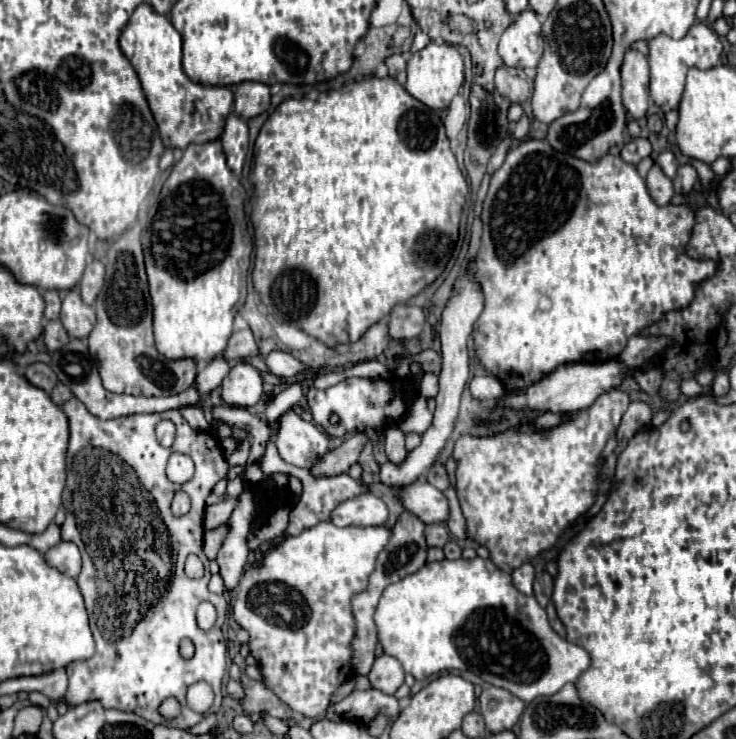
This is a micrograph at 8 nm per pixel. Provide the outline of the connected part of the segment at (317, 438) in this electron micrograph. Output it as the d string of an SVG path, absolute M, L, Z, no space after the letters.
M295 410L281 414L273 442L279 456L299 468L311 468L329 450L329 436L313 422L305 422Z

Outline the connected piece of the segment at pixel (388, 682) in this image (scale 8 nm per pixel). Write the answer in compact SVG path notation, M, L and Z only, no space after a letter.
M383 654L375 660L375 664L369 672L369 680L371 680L373 688L377 688L385 694L395 694L405 680L405 672L397 658Z

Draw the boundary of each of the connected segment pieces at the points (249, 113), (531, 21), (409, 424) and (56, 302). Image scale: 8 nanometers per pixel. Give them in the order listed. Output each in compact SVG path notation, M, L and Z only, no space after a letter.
M241 82L235 86L235 112L249 120L269 108L269 86L261 82Z
M529 8L503 32L499 54L509 68L537 68L545 40L541 36L541 20Z
M417 396L417 398L411 402L409 412L405 414L405 418L403 418L397 426L399 426L405 434L409 434L409 432L423 434L423 432L429 428L431 420L433 420L433 414L431 414L429 408L427 408L427 400L425 400L423 396Z
M47 290L43 292L43 300L45 300L45 320L57 320L59 318L59 310L61 310L61 296L55 290Z

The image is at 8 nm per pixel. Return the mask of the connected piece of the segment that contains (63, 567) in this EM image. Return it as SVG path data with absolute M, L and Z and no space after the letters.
M59 542L45 554L45 560L49 560L53 568L57 568L59 572L65 572L67 576L73 576L73 578L79 576L81 552L73 542Z

